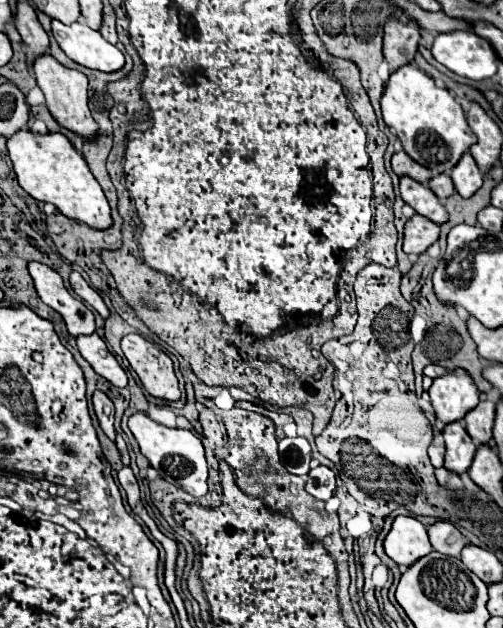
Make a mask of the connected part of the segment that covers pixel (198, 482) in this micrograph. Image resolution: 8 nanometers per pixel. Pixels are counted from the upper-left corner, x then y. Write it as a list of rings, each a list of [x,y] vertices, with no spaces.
[[[134,413],[128,419],[128,427],[138,441],[142,455],[150,461],[150,465],[158,471],[158,475],[162,479],[184,489],[192,497],[204,497],[208,493],[208,485],[206,485],[208,465],[206,465],[204,445],[196,433],[186,431],[186,429],[164,427],[164,425],[152,421],[146,413]]]

